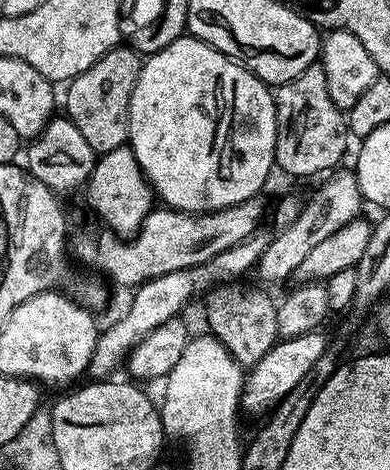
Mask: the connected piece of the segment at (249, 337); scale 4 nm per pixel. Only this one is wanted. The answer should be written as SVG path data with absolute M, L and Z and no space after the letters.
M224 283L212 288L207 297L207 325L215 340L222 343L225 351L239 365L252 367L261 363L265 355L275 347L275 342L280 340L277 331L277 311L279 310L276 298L255 289L252 293L243 293L231 283Z

